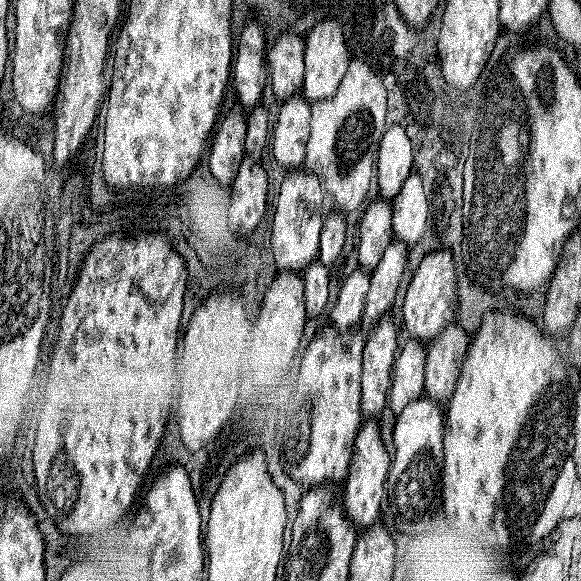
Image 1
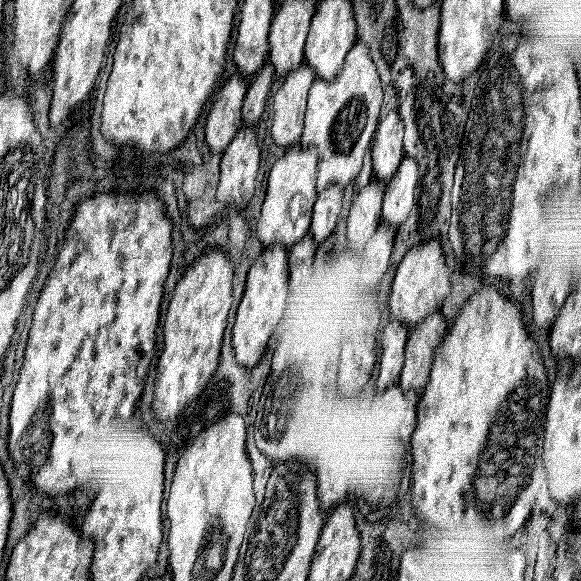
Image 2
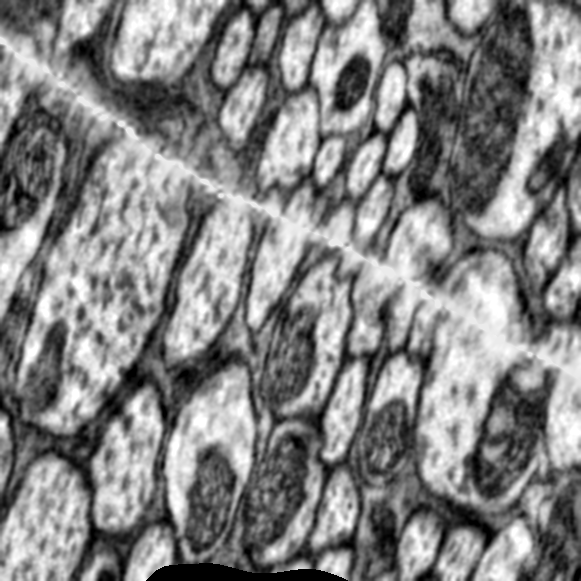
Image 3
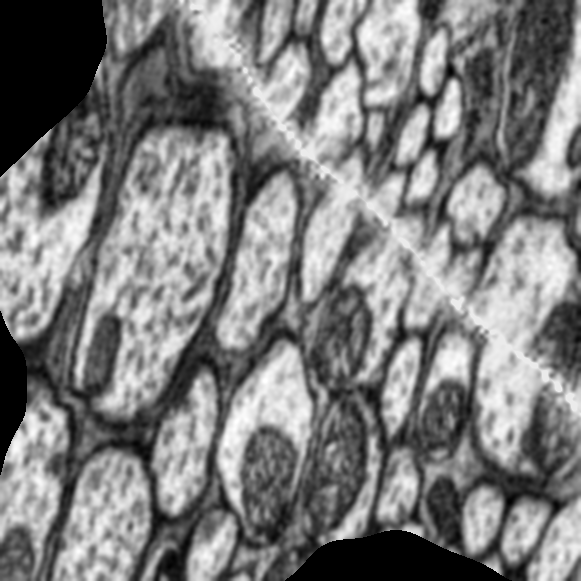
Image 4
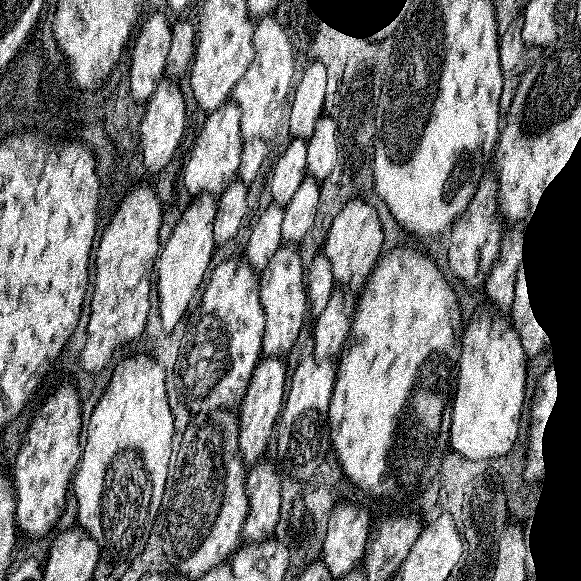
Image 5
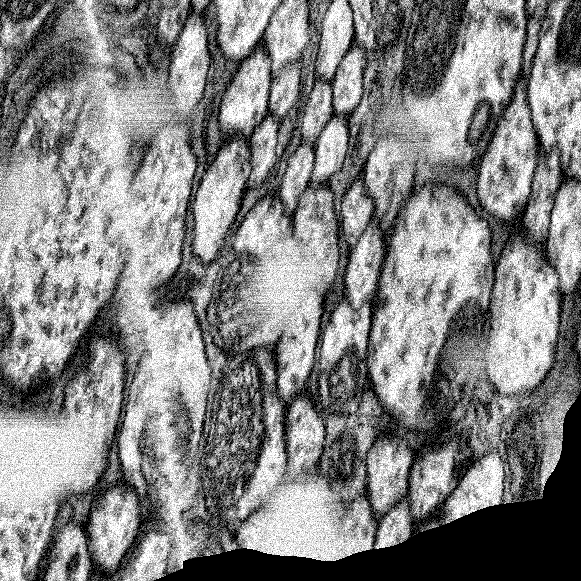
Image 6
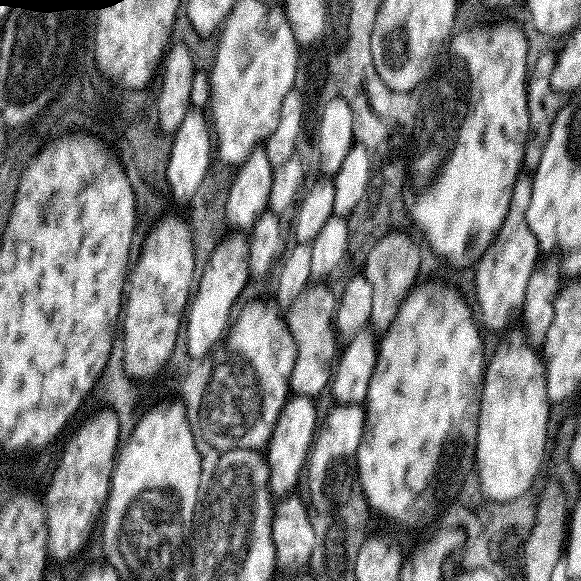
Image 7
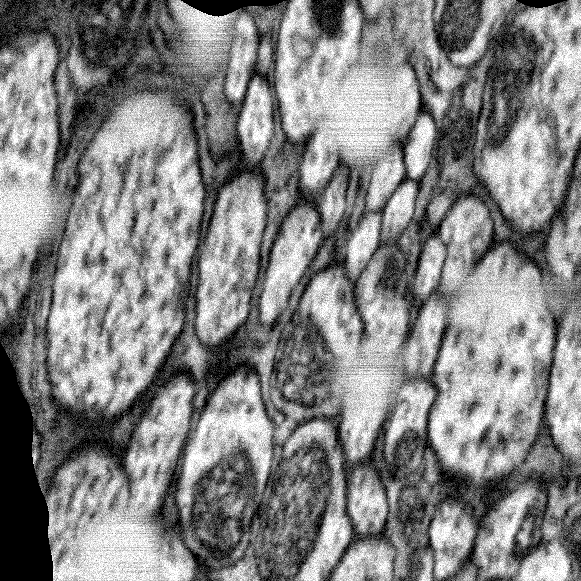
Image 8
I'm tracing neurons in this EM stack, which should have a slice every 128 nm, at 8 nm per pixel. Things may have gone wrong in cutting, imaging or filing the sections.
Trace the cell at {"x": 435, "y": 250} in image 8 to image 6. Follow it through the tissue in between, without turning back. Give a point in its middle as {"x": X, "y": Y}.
{"x": 357, "y": 209}

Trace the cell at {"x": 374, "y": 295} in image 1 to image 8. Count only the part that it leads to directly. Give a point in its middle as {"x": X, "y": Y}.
{"x": 398, "y": 211}

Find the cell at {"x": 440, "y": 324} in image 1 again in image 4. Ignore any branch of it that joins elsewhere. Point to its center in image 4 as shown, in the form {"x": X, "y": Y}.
{"x": 477, "y": 199}

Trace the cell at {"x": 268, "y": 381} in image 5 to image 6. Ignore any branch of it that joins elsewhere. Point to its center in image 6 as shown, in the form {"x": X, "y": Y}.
{"x": 295, "y": 353}

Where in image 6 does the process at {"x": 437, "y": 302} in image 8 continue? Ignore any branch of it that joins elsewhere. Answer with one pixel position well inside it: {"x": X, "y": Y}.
{"x": 364, "y": 263}

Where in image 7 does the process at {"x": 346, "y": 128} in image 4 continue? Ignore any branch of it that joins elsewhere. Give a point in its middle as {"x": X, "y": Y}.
{"x": 250, "y": 197}

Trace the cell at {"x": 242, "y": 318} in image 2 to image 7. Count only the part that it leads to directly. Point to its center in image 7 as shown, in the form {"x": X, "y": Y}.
{"x": 225, "y": 274}

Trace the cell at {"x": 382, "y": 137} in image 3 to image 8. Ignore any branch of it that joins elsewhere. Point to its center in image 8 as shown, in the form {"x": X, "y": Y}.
{"x": 389, "y": 171}

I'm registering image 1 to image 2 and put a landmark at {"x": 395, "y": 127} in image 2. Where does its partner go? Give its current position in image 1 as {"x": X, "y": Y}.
{"x": 395, "y": 132}

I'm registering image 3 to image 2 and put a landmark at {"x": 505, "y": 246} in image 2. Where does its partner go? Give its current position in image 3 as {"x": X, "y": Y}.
{"x": 505, "y": 214}

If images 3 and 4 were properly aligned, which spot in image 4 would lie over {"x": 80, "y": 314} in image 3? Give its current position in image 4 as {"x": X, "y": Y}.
{"x": 134, "y": 314}

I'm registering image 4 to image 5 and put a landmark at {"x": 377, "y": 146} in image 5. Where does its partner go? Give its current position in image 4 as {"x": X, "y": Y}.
{"x": 498, "y": 97}

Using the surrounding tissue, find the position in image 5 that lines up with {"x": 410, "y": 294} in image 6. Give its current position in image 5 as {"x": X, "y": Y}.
{"x": 371, "y": 348}

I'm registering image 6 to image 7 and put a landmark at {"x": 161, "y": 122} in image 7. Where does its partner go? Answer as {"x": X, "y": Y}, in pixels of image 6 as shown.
{"x": 156, "y": 17}

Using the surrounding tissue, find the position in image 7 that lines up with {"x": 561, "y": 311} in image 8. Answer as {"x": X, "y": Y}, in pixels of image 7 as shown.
{"x": 488, "y": 336}

